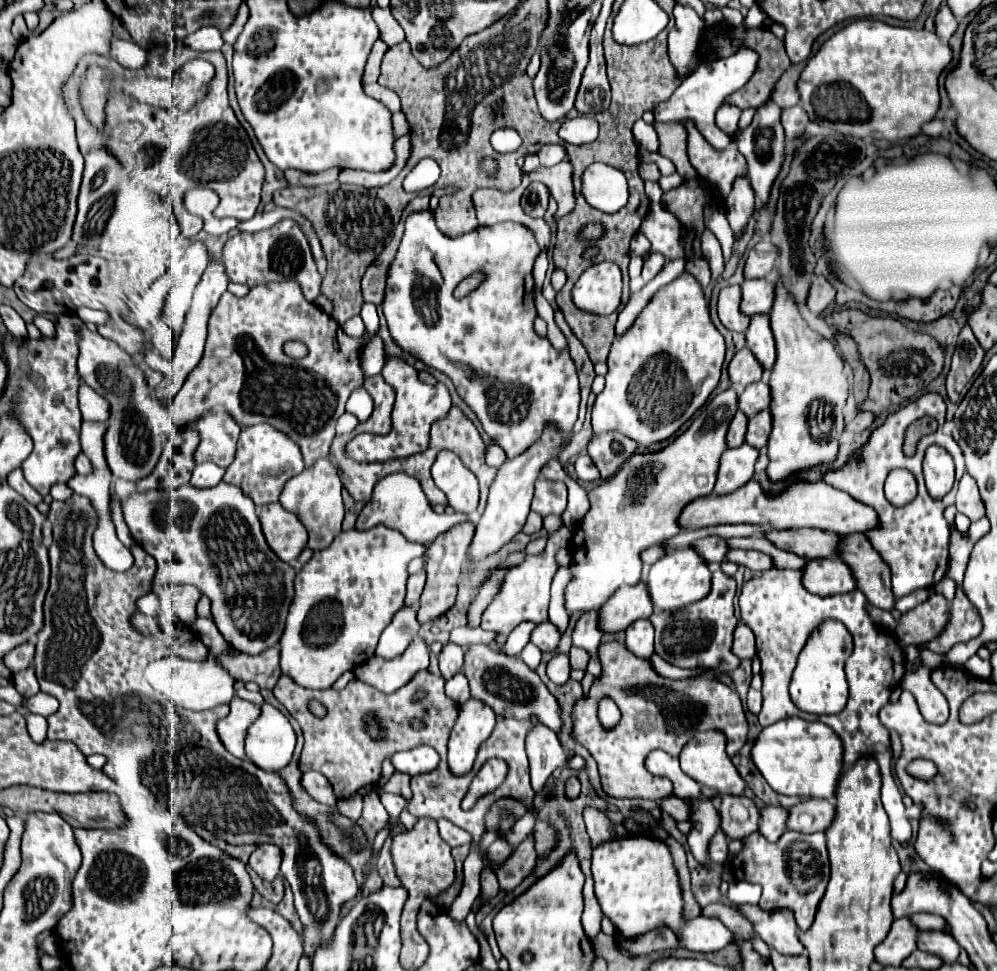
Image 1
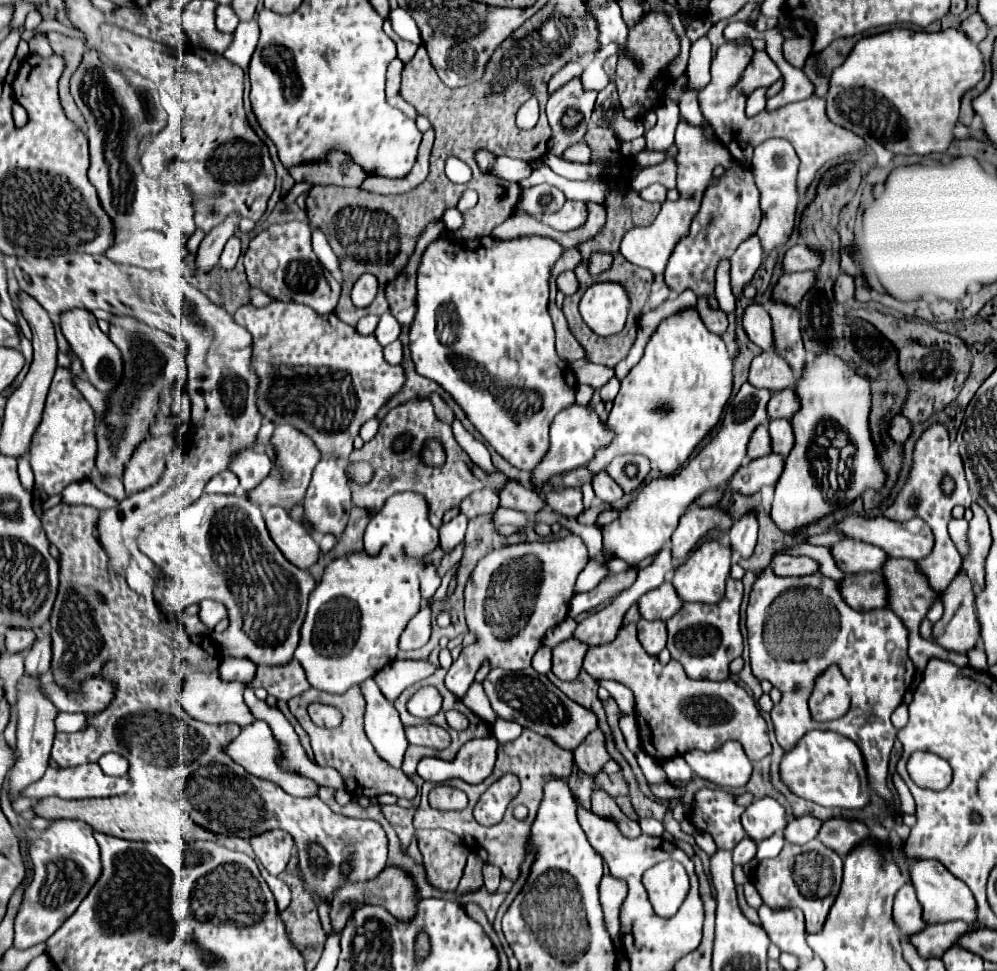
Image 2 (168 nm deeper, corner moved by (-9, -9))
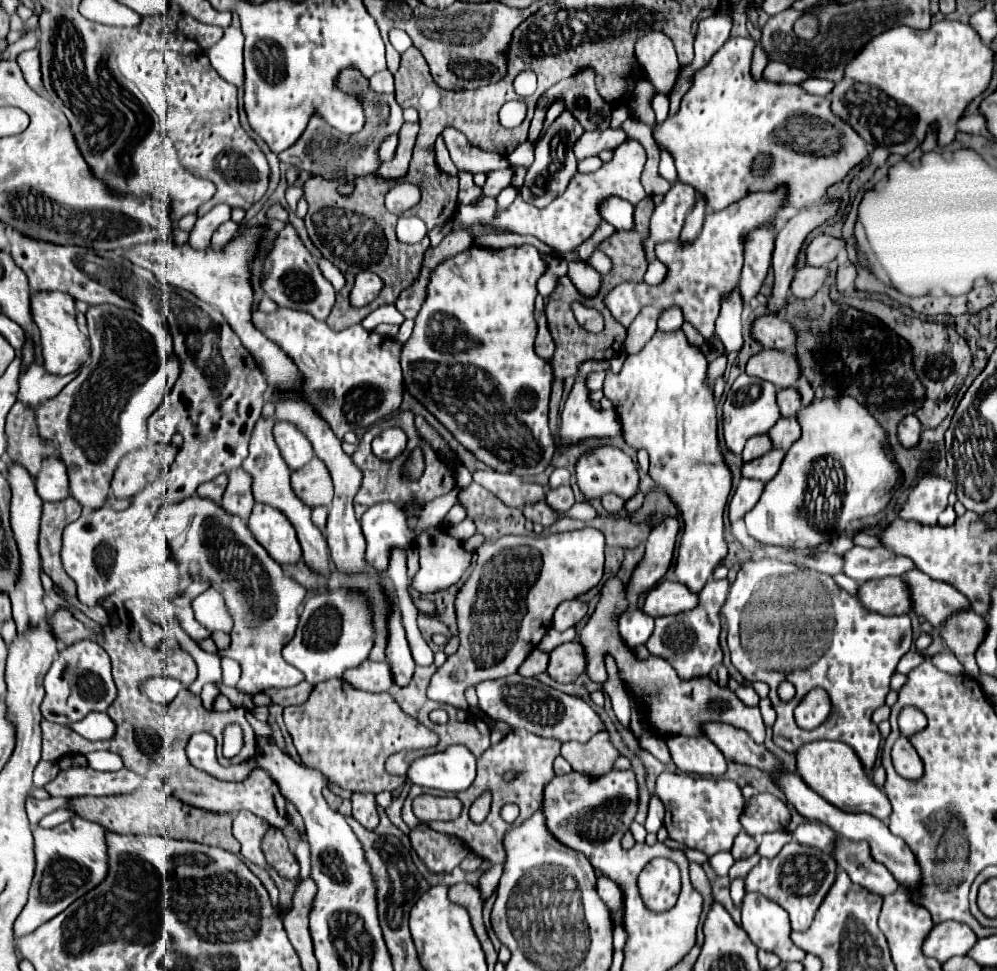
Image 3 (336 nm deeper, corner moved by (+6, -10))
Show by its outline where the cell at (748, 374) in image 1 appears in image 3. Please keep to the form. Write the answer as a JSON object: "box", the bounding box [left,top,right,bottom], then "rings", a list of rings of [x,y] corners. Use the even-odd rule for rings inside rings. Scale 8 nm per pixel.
{"box":[747,350,803,388],"rings":[[[763,350],[747,362],[747,372],[751,376],[773,382],[777,388],[795,386],[803,376],[799,358],[787,356],[783,350]]]}

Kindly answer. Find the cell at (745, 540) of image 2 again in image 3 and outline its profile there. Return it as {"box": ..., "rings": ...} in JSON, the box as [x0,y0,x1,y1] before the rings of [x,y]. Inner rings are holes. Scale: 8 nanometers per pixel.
{"box":[729,478,763,520],"rings":[[[741,478],[731,504],[729,504],[729,516],[731,520],[739,520],[745,512],[751,510],[751,506],[757,504],[757,500],[761,498],[763,492],[763,484],[761,480],[753,480],[753,478]]]}

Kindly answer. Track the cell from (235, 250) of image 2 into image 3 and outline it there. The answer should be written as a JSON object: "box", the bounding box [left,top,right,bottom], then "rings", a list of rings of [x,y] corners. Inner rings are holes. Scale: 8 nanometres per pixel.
{"box":[211,220,241,246],"rings":[[[227,220],[227,222],[223,222],[217,230],[215,230],[215,234],[213,234],[213,238],[211,238],[211,244],[213,246],[221,246],[221,244],[227,244],[235,234],[237,234],[237,230],[239,230],[239,226],[241,224],[237,224],[237,222],[233,222],[233,220]]]}

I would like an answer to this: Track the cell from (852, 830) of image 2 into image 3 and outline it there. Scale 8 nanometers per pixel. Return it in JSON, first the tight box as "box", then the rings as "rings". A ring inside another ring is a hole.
{"box":[833,838,899,896],"rings":[[[841,838],[841,842],[837,842],[833,848],[833,854],[839,868],[845,870],[855,884],[867,888],[869,892],[887,896],[899,890],[899,882],[883,864],[877,864],[871,858],[869,846],[865,842],[849,842]]]}

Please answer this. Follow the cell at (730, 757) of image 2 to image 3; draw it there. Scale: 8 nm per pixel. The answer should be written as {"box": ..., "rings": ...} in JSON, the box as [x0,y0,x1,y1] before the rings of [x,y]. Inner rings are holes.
{"box":[667,736,727,776],"rings":[[[671,736],[667,738],[671,758],[681,772],[699,776],[723,776],[727,770],[725,756],[707,737]]]}

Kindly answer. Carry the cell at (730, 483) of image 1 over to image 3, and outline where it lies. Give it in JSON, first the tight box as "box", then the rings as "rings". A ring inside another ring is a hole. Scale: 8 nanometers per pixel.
{"box":[743,450,785,482],"rings":[[[771,450],[769,454],[765,454],[761,458],[755,458],[751,462],[745,462],[743,476],[745,478],[757,478],[761,482],[769,482],[779,472],[779,466],[783,462],[783,456],[785,456],[783,450]]]}

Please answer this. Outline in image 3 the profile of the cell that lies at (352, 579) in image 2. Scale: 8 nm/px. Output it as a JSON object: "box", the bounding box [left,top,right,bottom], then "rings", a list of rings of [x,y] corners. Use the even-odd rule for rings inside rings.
{"box":[283,590,373,684],"rings":[[[343,590],[319,594],[307,600],[295,638],[285,646],[283,658],[305,674],[309,684],[317,684],[329,678],[341,678],[345,670],[359,666],[367,660],[373,648],[373,624],[371,612],[361,596],[347,594]]]}

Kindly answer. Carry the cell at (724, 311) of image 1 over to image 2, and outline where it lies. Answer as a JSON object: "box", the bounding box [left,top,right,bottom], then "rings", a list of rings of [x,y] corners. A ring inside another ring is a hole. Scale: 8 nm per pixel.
{"box":[742,303,772,349],"rings":[[[752,303],[742,313],[742,327],[752,343],[762,349],[772,347],[772,323],[760,303]]]}

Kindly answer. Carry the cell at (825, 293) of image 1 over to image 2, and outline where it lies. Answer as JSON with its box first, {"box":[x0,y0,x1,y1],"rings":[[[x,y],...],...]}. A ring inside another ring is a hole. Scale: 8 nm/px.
{"box":[834,273,854,303],"rings":[[[840,273],[834,281],[834,299],[836,303],[846,303],[854,299],[854,279],[846,273]]]}

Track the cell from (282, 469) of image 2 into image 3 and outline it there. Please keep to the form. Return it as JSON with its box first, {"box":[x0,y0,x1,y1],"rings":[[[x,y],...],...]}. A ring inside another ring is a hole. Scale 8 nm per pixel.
{"box":[273,422,315,470],"rings":[[[275,422],[273,434],[281,456],[285,458],[291,470],[305,466],[315,456],[311,442],[305,438],[305,434],[301,434],[301,430],[293,422]]]}

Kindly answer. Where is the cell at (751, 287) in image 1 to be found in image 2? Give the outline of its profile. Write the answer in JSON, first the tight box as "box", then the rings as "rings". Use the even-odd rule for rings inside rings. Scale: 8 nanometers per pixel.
{"box":[772,271,816,305],"rings":[[[804,271],[804,273],[784,273],[772,287],[772,301],[784,303],[784,305],[798,305],[804,293],[808,293],[810,287],[816,283],[816,273]]]}

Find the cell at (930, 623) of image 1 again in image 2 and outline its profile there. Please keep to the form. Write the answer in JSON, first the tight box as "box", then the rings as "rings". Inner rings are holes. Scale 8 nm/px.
{"box":[932,571,980,654],"rings":[[[960,571],[942,593],[946,617],[932,625],[932,637],[940,647],[965,654],[970,647],[975,646],[980,625],[976,625],[976,611],[972,601],[972,583],[968,575]]]}

